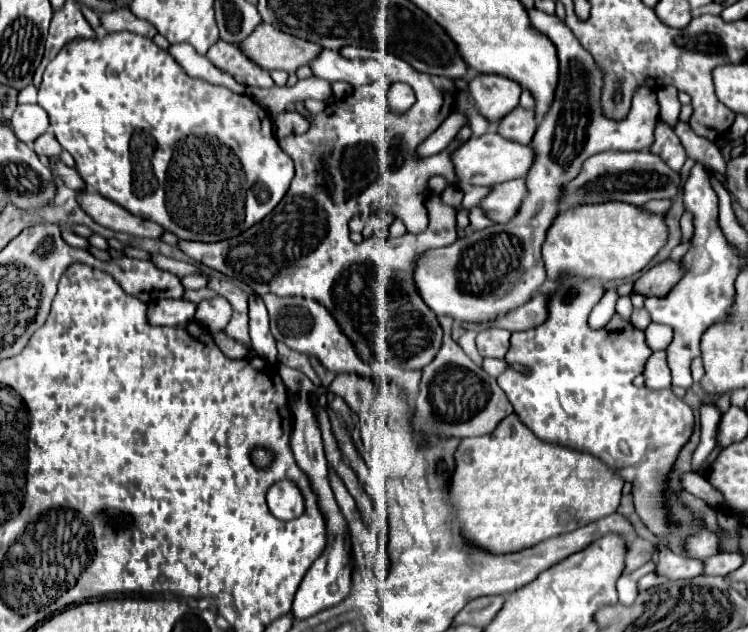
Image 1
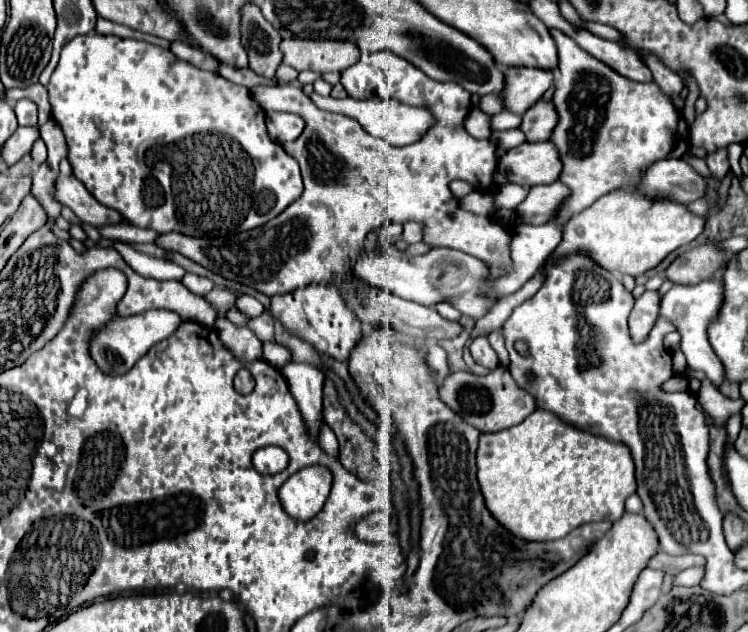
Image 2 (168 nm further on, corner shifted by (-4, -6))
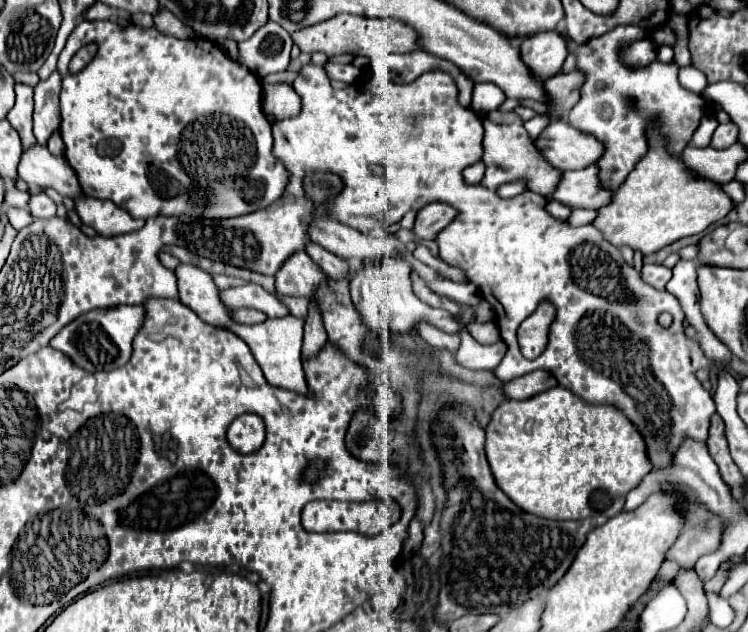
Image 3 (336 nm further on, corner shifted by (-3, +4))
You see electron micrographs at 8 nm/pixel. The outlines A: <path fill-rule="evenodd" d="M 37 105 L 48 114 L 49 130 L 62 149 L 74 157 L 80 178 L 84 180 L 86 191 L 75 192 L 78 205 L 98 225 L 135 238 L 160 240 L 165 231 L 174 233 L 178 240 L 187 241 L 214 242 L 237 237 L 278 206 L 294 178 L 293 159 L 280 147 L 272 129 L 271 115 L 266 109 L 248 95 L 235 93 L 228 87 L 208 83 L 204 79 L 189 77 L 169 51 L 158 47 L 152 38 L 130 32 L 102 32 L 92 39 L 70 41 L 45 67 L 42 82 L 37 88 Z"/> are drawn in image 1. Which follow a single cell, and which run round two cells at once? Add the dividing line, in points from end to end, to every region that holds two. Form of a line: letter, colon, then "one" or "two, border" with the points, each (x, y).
A: two, border (86, 190), (93, 190), (109, 200), (113, 200), (130, 212), (159, 224), (165, 230)

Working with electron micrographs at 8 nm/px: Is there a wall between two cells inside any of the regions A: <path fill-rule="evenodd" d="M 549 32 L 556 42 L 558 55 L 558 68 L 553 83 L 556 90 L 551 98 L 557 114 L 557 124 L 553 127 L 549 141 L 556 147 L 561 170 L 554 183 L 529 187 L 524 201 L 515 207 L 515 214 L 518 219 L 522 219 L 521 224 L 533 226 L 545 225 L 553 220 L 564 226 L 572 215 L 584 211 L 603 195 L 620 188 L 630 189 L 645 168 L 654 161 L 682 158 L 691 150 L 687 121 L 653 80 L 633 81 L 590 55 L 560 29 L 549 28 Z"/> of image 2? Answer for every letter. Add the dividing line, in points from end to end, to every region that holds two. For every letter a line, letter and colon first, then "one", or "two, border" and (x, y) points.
A: two, border (557, 181), (567, 188), (568, 194), (557, 206), (553, 219)

